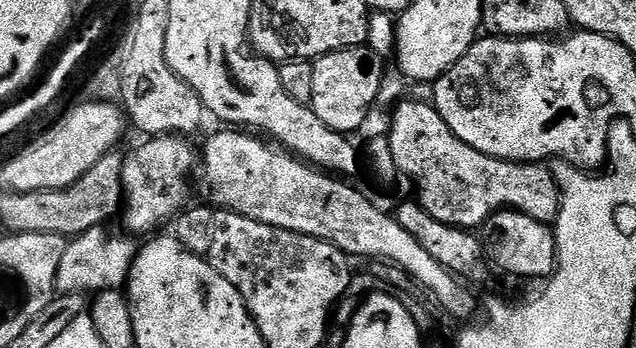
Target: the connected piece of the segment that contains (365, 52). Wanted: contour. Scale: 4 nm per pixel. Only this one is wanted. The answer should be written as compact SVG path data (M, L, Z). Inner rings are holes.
M368 44L349 46L316 59L313 62L315 81L311 95L315 116L319 116L327 128L346 136L352 135L352 130L359 129L368 120L369 109L373 110L377 105L376 97L387 75L385 64L386 59Z

